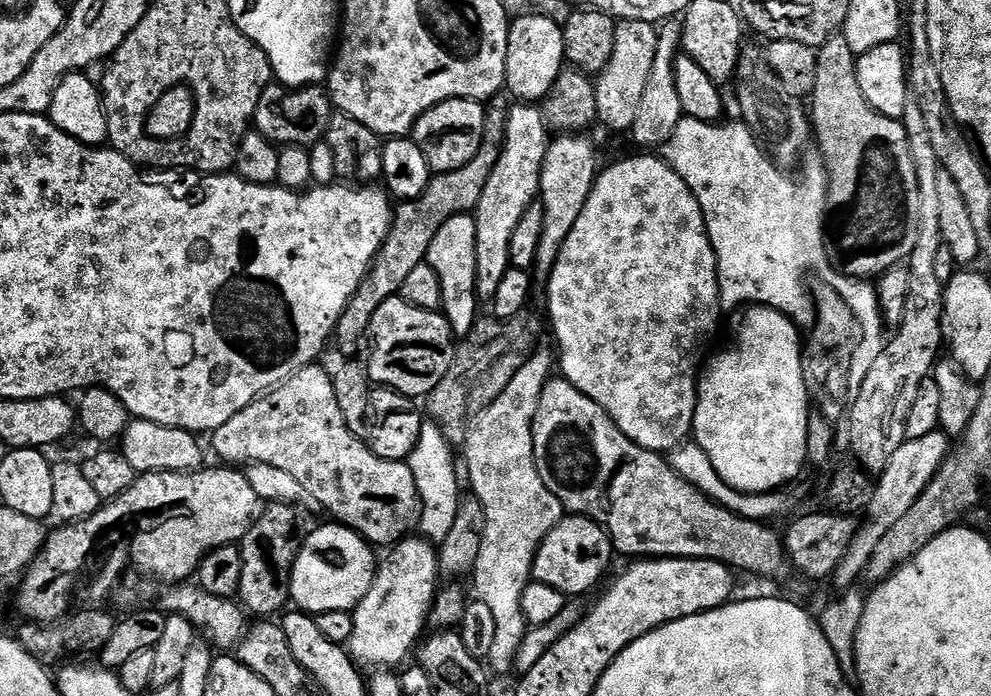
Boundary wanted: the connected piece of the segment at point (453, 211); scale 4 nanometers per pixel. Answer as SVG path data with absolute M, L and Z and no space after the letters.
M496 98L487 105L484 117L484 131L476 153L469 164L456 168L453 172L433 175L428 188L416 200L404 202L395 209L392 217L392 228L388 237L380 247L380 253L372 261L368 276L358 286L358 290L350 298L346 310L336 323L335 343L340 343L340 352L344 358L352 358L356 347L365 343L368 327L372 324L374 314L378 314L378 306L382 306L391 296L399 293L402 282L414 271L414 266L425 263L428 259L430 242L434 242L434 234L452 216L463 216L475 213L478 202L482 198L482 190L486 190L486 182L490 182L490 174L500 157L504 146L506 122L508 121L509 101Z

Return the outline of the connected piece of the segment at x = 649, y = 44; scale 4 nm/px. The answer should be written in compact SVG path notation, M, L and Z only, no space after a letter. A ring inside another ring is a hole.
M622 20L617 23L614 52L610 62L595 81L598 120L601 125L604 123L614 131L624 133L634 126L634 118L638 118L638 106L642 106L642 94L646 91L646 82L654 66L654 54L658 50L657 31L657 25L646 22Z

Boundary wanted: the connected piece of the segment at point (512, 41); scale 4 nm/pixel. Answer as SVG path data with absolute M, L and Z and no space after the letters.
M520 14L517 20L515 17L511 21L508 30L506 88L516 95L517 101L543 101L565 68L564 29L557 21L543 14Z

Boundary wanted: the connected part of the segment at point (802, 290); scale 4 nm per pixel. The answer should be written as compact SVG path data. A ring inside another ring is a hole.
M683 119L674 134L662 145L662 159L690 186L704 215L708 237L716 255L720 275L720 303L773 308L789 318L797 318L810 308L810 288L804 285L808 272L829 271L824 250L824 203L828 197L828 169L819 155L803 157L800 176L791 180L743 122L724 124Z

